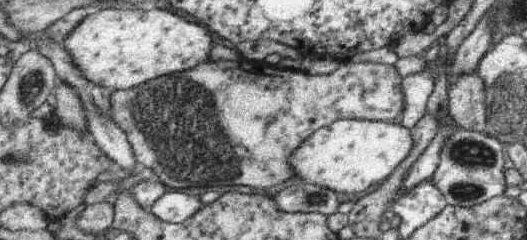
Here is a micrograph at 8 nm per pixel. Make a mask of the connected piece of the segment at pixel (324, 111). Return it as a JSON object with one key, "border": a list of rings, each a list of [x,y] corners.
{"border":[[[246,59],[205,61],[190,71],[161,76],[153,81],[149,81],[149,83],[135,87],[135,89],[129,89],[129,91],[113,92],[110,105],[111,116],[113,121],[115,121],[115,125],[127,134],[140,166],[152,169],[155,177],[163,181],[168,187],[173,187],[173,189],[193,189],[194,186],[211,186],[218,189],[248,185],[252,186],[253,189],[261,191],[271,189],[275,185],[281,185],[281,183],[285,183],[285,181],[289,181],[291,177],[297,175],[295,167],[291,165],[291,157],[293,157],[295,149],[299,149],[303,145],[303,141],[307,141],[318,129],[331,125],[335,121],[348,119],[398,122],[405,111],[404,86],[401,80],[401,73],[397,71],[395,64],[388,65],[369,61],[350,63],[347,60],[341,60],[339,66],[333,72],[314,75],[300,69],[292,70],[272,66],[265,61],[249,61]]]}

